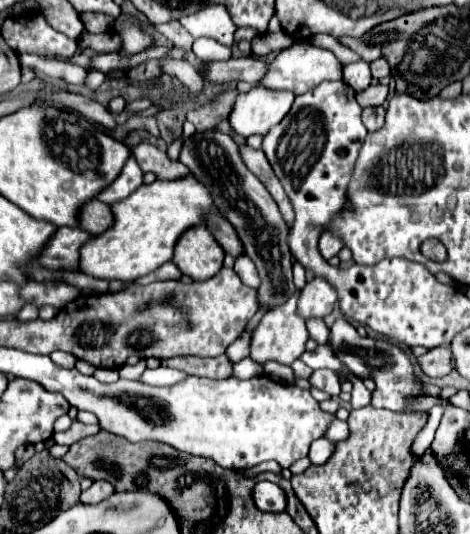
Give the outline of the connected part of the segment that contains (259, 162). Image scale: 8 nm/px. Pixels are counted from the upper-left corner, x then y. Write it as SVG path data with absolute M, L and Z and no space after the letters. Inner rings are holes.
M242 142L242 144L238 146L238 152L240 152L246 168L252 170L252 172L260 178L260 182L268 188L268 192L272 194L272 198L278 202L278 208L280 208L284 220L286 220L288 224L292 224L292 218L294 218L292 204L290 204L290 200L288 200L288 196L286 196L280 180L276 178L270 162L268 162L268 158L266 158L266 154L264 154L262 150L256 150L256 148L248 146L246 142Z

